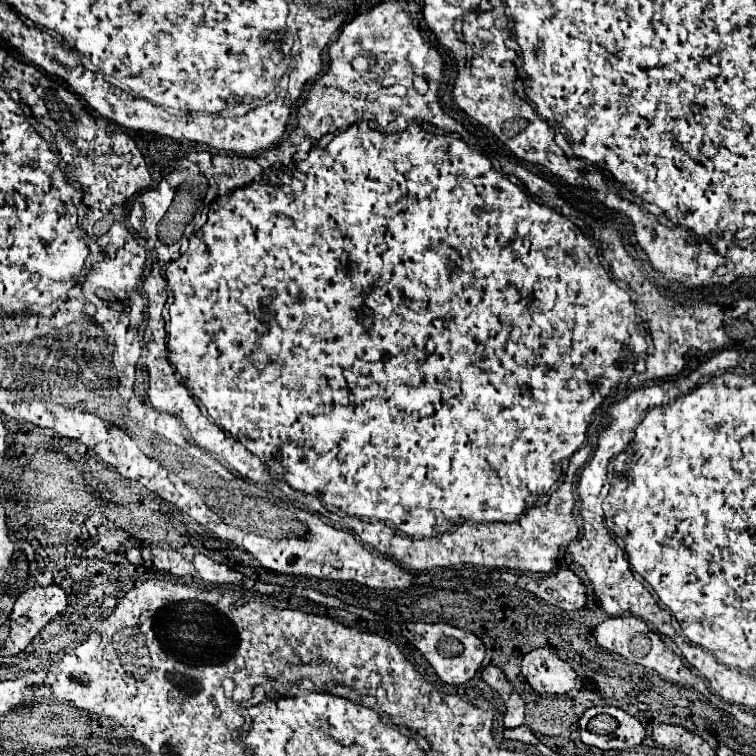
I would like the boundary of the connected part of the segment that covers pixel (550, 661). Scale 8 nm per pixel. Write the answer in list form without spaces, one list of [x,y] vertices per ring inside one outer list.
[[[536,648],[524,654],[522,674],[538,694],[566,694],[576,686],[578,678],[570,662],[548,648]]]

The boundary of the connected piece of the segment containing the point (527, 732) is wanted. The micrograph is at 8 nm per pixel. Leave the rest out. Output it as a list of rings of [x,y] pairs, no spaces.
[[[518,726],[518,728],[504,730],[504,738],[510,738],[510,740],[520,740],[520,742],[530,742],[530,744],[534,744],[534,732],[532,732],[528,726]]]

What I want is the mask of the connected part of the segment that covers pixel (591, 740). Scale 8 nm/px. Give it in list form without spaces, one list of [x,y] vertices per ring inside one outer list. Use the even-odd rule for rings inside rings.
[[[594,706],[588,708],[582,716],[580,716],[580,740],[588,746],[596,746],[600,750],[630,750],[642,744],[646,736],[646,728],[640,724],[638,718],[630,716],[628,712],[616,708],[616,706]],[[596,714],[610,714],[618,720],[618,728],[616,732],[608,734],[608,736],[596,736],[588,730],[588,722],[596,716]]]

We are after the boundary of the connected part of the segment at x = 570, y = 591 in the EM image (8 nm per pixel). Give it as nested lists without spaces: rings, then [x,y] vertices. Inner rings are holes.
[[[562,568],[558,572],[538,578],[534,595],[542,600],[546,598],[544,602],[552,602],[554,606],[564,610],[580,610],[588,600],[586,584],[570,568]]]

